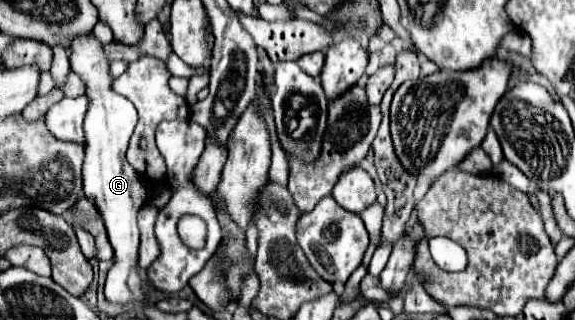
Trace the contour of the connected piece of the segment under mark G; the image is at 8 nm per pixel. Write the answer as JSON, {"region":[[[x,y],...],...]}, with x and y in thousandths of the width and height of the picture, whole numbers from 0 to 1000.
{"region":[[[157,100],[150,113],[129,113],[122,131],[122,213],[139,250],[150,263],[153,300],[153,350],[146,369],[146,431],[150,431],[150,488],[146,488],[146,606],[160,619],[181,681],[191,763],[198,775],[198,831],[188,850],[181,919],[198,950],[230,950],[243,944],[254,950],[254,925],[247,919],[247,875],[240,863],[240,763],[243,725],[237,700],[237,675],[247,650],[254,613],[254,569],[250,556],[223,513],[219,463],[226,419],[237,394],[237,344],[226,313],[212,306],[195,281],[195,231],[191,194],[181,169],[177,131]]]}

